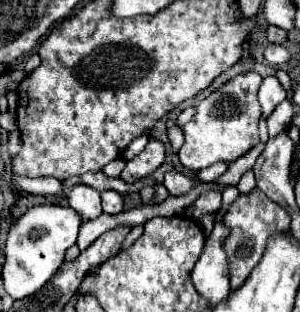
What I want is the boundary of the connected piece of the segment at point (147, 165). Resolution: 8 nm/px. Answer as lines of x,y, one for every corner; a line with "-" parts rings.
150,140
148,146
136,158
126,162
120,178
126,184
134,184
150,176
162,162
164,162
164,144
160,140

